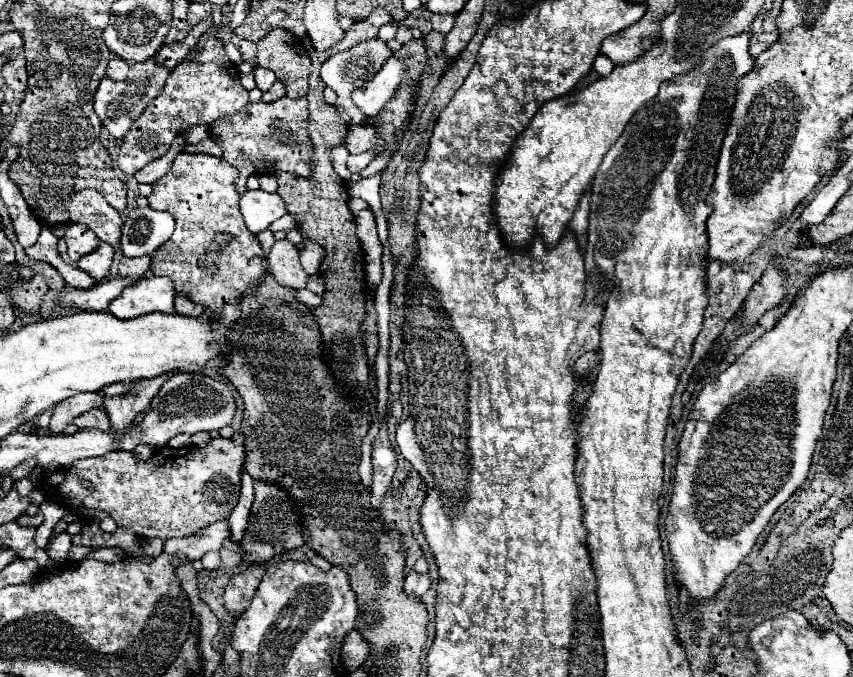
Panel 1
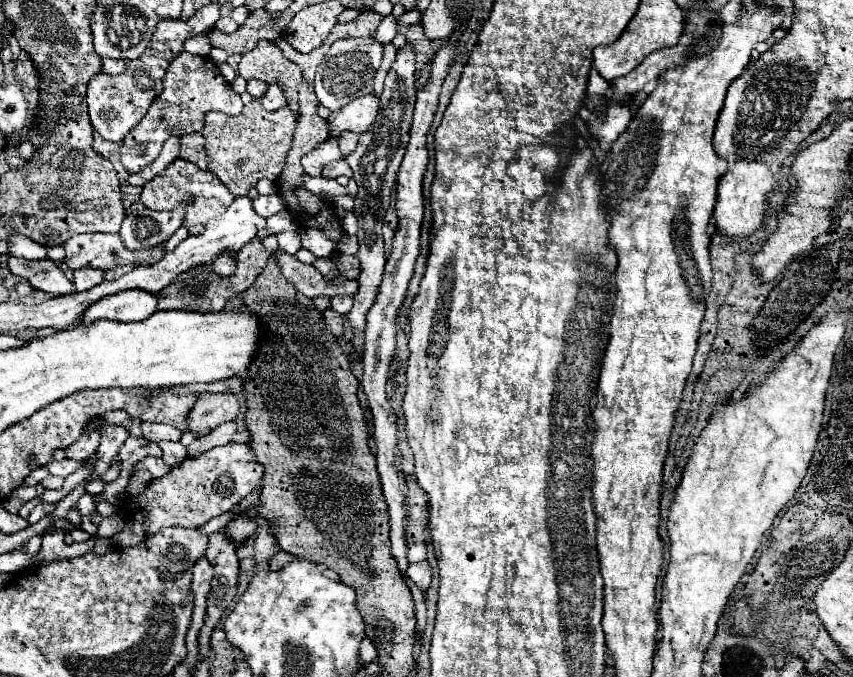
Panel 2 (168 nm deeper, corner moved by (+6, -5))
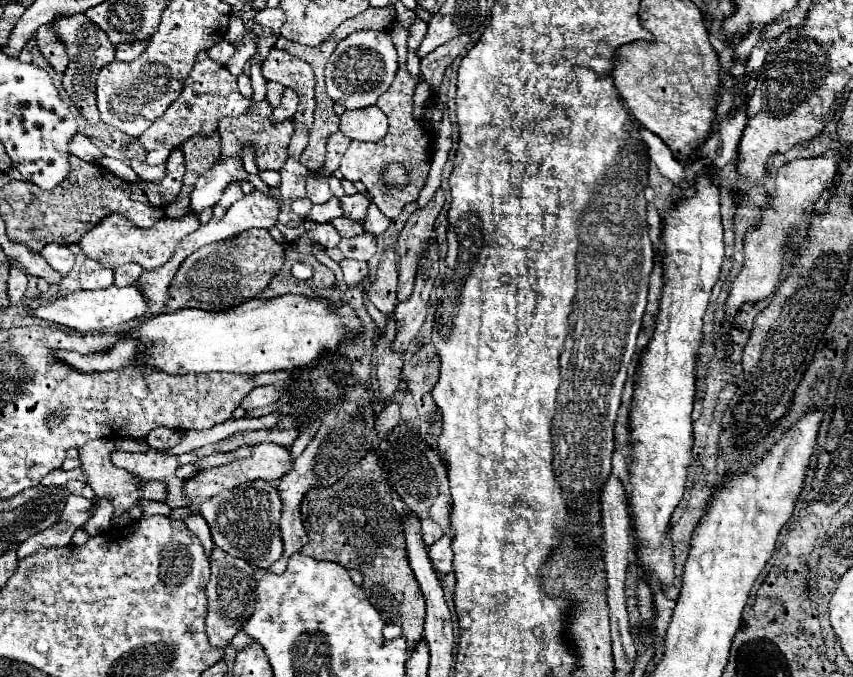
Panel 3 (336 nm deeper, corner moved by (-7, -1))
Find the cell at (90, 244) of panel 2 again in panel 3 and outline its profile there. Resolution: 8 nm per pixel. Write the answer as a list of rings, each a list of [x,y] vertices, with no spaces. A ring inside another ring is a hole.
[[[107,215],[81,239],[79,245],[89,259],[95,259],[107,269],[117,269],[125,263],[139,263],[143,269],[157,269],[169,261],[179,239],[193,233],[199,225],[201,225],[199,217],[185,215],[185,217],[175,217],[175,219],[163,217],[151,227],[141,229],[123,215]]]

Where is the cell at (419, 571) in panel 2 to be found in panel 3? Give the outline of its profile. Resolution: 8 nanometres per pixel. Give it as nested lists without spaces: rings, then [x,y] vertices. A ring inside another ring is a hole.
[[[443,535],[439,541],[435,541],[431,547],[429,547],[429,559],[433,563],[433,567],[447,575],[453,571],[451,567],[451,559],[453,559],[453,551],[451,551],[451,537],[449,535]]]

